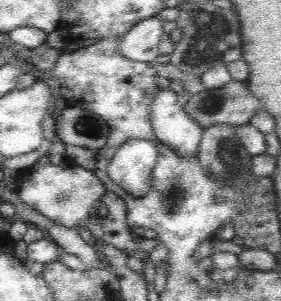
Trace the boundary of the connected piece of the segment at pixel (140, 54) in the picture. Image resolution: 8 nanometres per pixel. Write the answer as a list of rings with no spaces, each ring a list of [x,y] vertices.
[[[152,16],[140,20],[120,38],[117,50],[133,62],[150,63],[158,57],[158,42],[163,34],[165,21]]]

